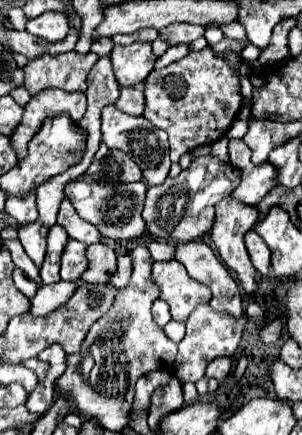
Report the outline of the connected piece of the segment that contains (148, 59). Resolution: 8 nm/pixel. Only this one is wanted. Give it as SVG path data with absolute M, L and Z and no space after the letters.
M129 44L115 46L111 52L111 64L119 86L137 86L141 84L155 64L155 54L151 52L151 44Z

